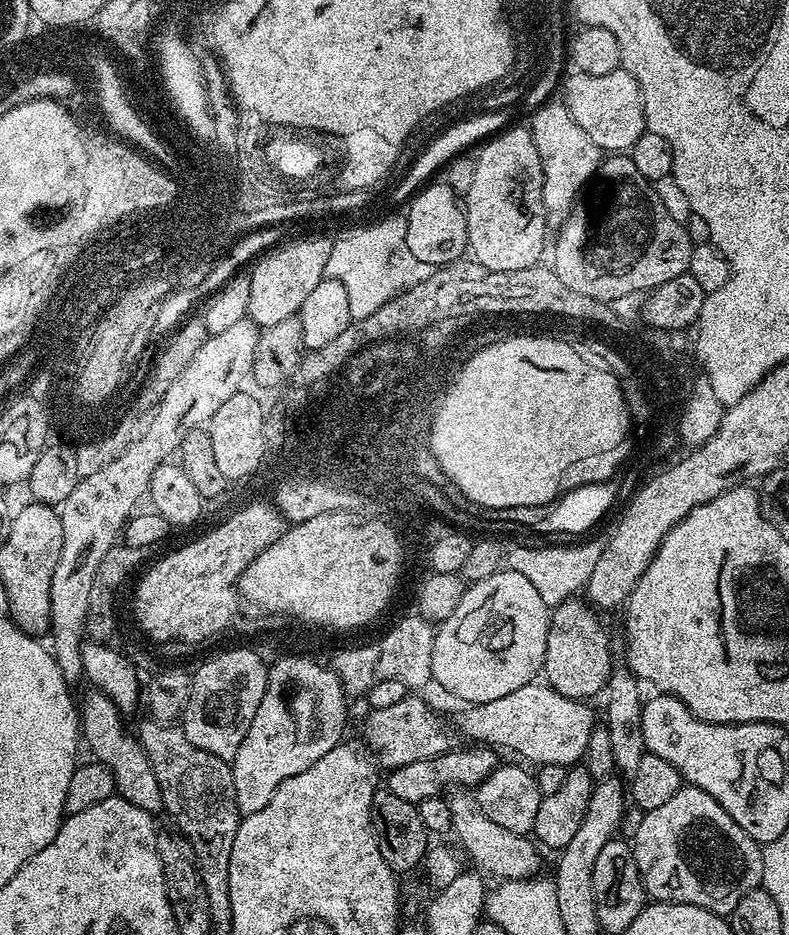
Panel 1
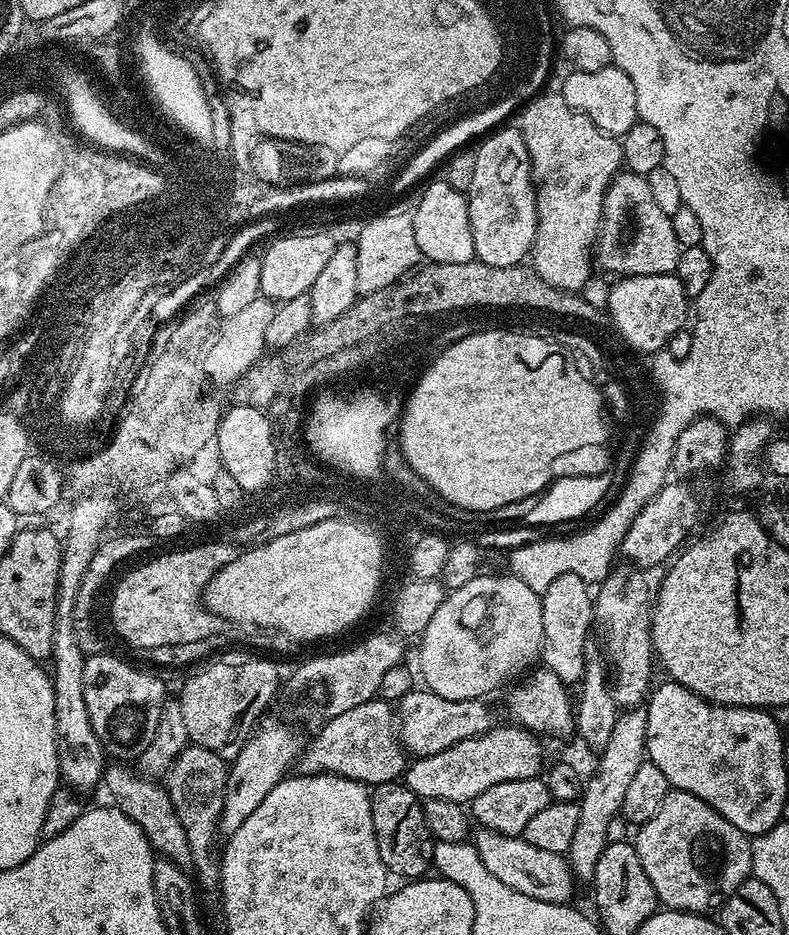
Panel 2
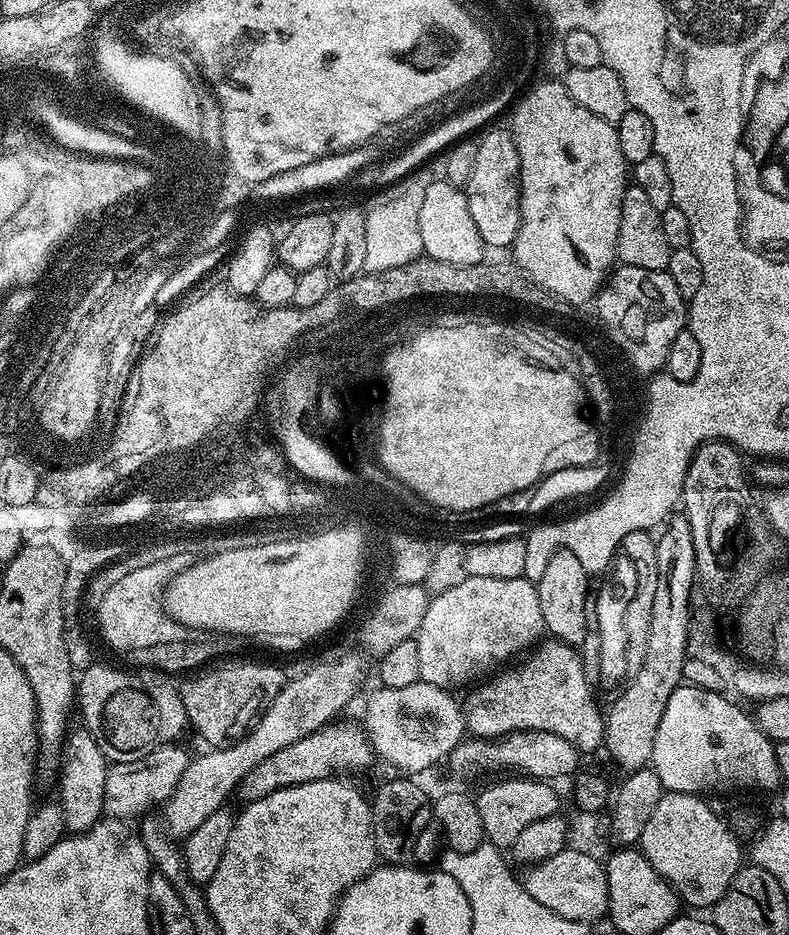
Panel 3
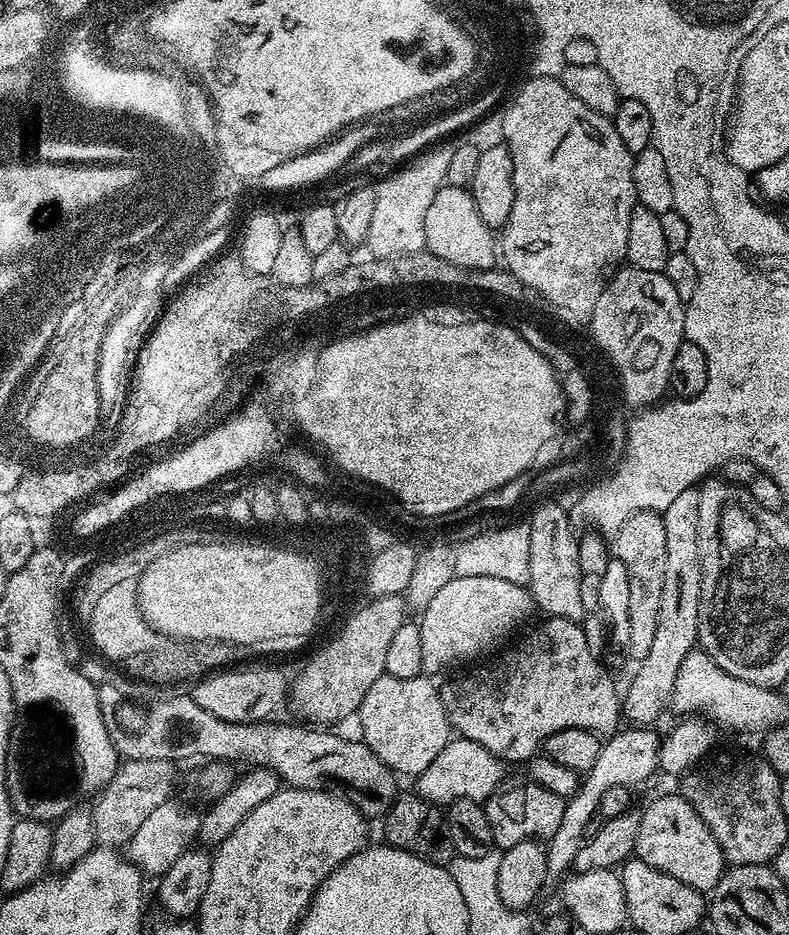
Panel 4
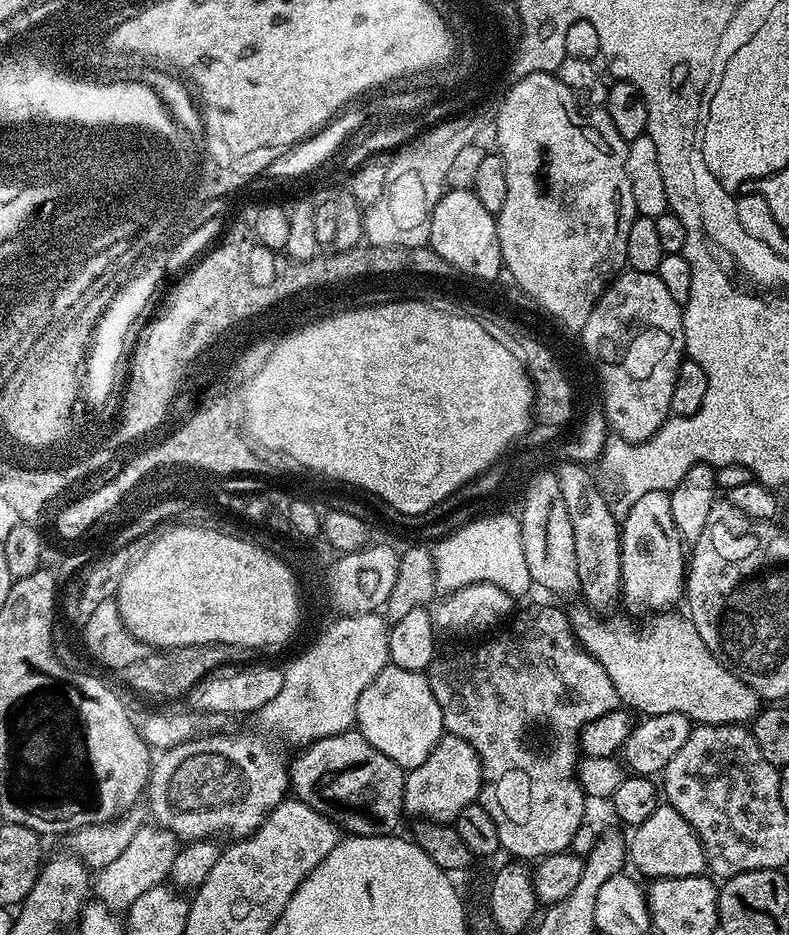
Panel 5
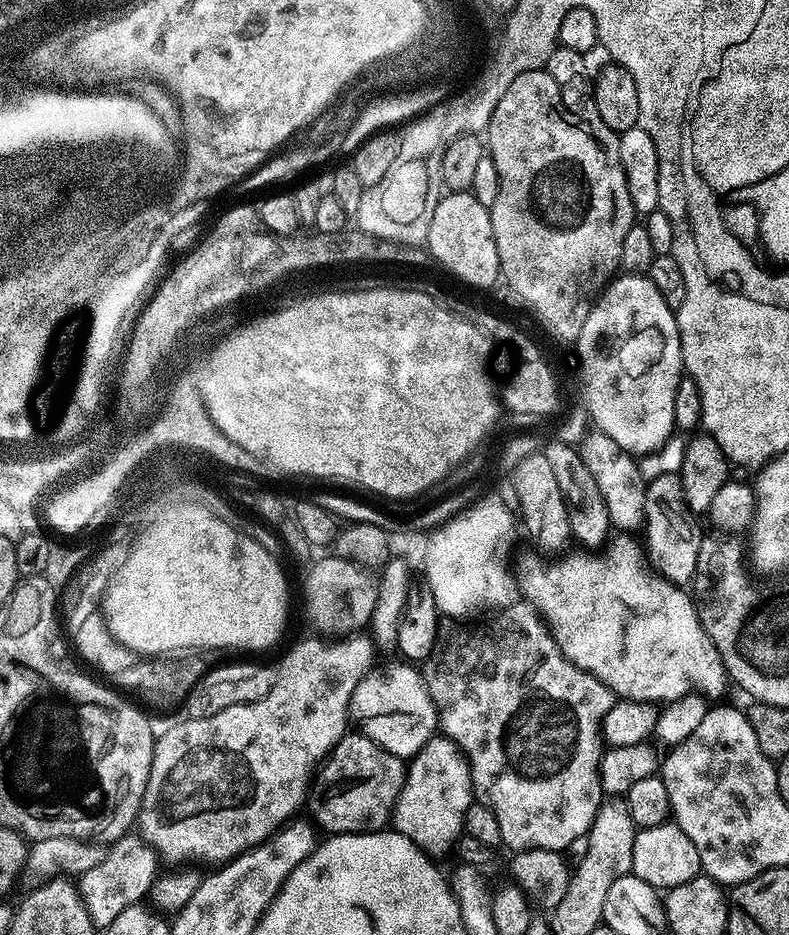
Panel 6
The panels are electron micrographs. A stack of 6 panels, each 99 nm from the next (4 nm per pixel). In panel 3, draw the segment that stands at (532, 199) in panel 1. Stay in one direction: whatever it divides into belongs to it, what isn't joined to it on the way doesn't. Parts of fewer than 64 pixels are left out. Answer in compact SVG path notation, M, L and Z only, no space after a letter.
M489 127L484 137L476 140L478 155L467 186L470 215L478 225L478 234L489 249L511 249L520 229L520 163L518 146L507 127Z

